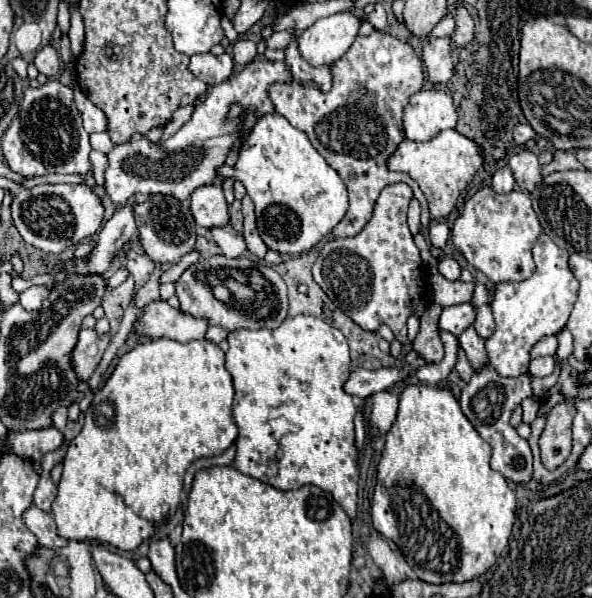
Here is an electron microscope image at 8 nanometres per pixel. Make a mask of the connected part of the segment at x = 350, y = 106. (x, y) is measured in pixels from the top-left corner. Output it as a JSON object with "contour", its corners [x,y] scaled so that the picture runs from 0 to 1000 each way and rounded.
{"contour":[[[632,50],[625,60],[601,60],[591,84],[561,107],[557,120],[561,120],[561,147],[554,154],[544,154],[527,137],[520,137],[520,140],[480,137],[480,140],[459,140],[453,147],[453,161],[470,191],[476,191],[497,214],[517,221],[527,244],[578,294],[578,301],[588,314],[591,348],[588,348],[584,361],[568,375],[561,391],[564,395],[601,395],[625,368],[639,324],[662,304],[686,304],[689,311],[696,311],[696,321],[713,344],[713,385],[720,388],[720,381],[726,375],[726,351],[723,351],[723,338],[720,338],[713,318],[689,291],[655,284],[655,264],[662,261],[662,254],[669,254],[672,241],[686,231],[682,211],[679,211],[682,174],[689,174],[693,161],[703,157],[716,140],[716,117],[713,117],[709,94],[689,70],[679,70],[655,54]]]}

